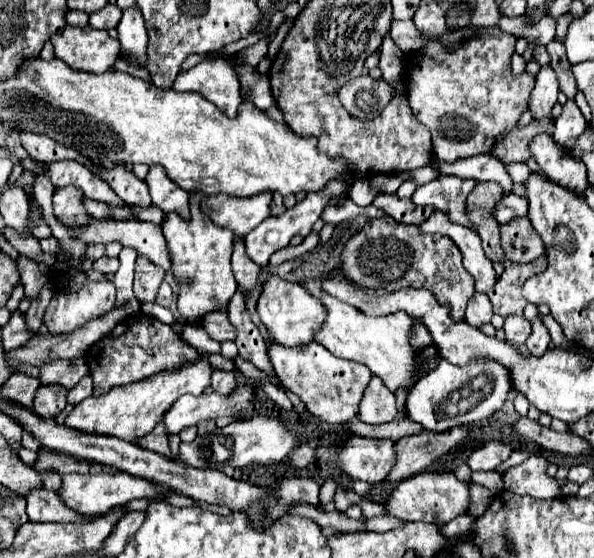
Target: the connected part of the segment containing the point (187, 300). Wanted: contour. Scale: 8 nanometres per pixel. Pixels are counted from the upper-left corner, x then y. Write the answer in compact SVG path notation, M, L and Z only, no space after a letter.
M190 193L190 221L184 221L180 215L166 215L162 223L162 231L170 247L172 271L176 281L180 283L178 311L186 321L194 325L200 323L202 315L226 307L226 303L238 289L231 267L234 233L230 229L216 227L212 219L200 211L202 199L206 199L204 193Z

